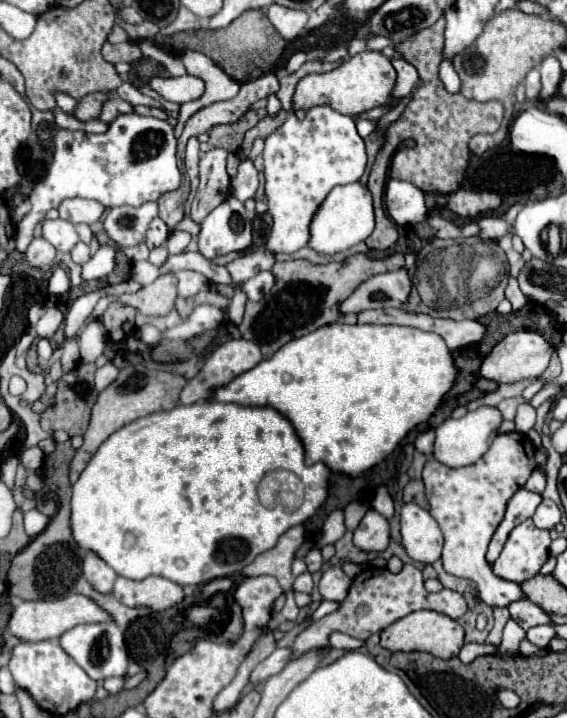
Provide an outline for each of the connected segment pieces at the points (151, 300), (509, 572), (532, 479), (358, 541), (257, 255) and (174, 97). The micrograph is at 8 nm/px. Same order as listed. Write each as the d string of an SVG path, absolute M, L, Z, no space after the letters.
M175 274L159 276L155 282L143 286L135 294L121 294L117 300L123 306L131 306L145 316L167 316L177 298L177 278Z
M533 520L521 522L519 526L515 526L515 530L511 530L501 556L493 562L493 574L503 580L509 580L509 582L523 584L527 578L533 578L539 572L539 568L543 566L543 562L549 558L549 544L551 544L549 530L535 528Z
M537 466L537 468L533 470L533 474L529 476L529 480L527 480L525 488L527 488L527 490L531 490L531 492L539 492L539 494L543 494L543 490L545 490L545 484L547 484L545 470L543 470L541 466Z
M367 512L359 524L359 528L353 532L353 542L357 548L379 554L387 550L391 536L389 536L389 522L379 512Z
M257 250L251 254L243 254L243 256L235 258L233 262L229 262L227 270L233 278L233 284L237 286L263 270L271 270L273 264L275 264L275 254L271 254L267 250Z
M185 74L179 78L153 78L149 82L149 86L155 92L159 92L165 100L171 100L177 104L197 100L205 92L205 82L191 74Z

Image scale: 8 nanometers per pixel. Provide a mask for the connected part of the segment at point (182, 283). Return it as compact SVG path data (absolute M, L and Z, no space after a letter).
M193 270L179 272L179 296L195 296L201 290L209 290L209 280L205 282L203 274L193 272Z

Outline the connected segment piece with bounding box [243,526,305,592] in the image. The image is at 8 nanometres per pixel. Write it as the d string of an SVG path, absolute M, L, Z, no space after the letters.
M293 526L291 530L287 530L275 548L259 554L253 564L245 566L243 574L245 576L261 576L261 574L271 574L279 580L281 588L287 592L293 586L293 574L291 574L291 562L293 562L293 554L297 552L297 548L303 544L305 540L305 528L303 526Z

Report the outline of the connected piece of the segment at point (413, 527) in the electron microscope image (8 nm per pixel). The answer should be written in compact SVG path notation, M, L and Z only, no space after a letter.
M413 502L401 508L401 536L403 548L415 562L433 564L441 558L443 534L433 516Z

